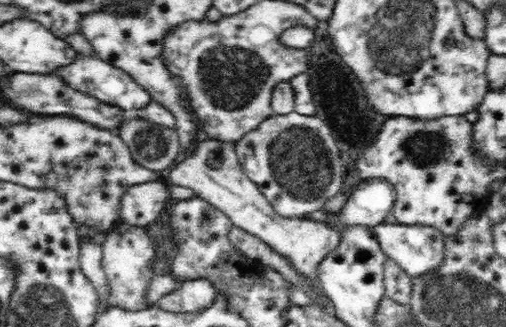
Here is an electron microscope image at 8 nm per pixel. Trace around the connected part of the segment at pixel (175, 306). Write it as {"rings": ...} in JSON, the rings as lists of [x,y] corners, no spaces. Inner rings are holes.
{"rings":[[[208,279],[184,281],[170,294],[162,296],[156,306],[168,311],[197,311],[208,306],[215,295],[215,284]]]}

